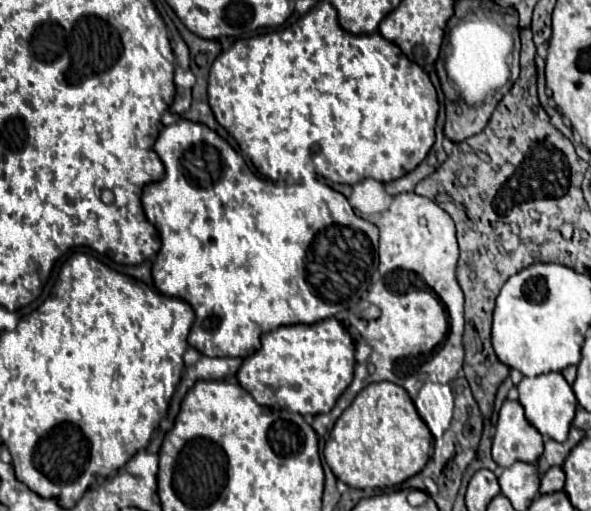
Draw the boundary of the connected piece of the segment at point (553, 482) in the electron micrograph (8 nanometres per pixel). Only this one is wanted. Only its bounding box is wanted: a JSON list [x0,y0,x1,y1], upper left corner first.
[541,468,565,494]

